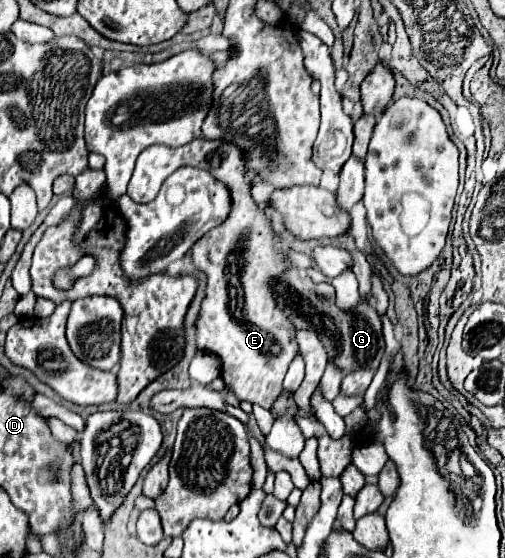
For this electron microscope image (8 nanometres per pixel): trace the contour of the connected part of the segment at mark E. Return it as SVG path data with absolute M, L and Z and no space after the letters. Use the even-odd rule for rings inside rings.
M194 139L176 149L152 145L138 155L126 193L136 203L150 203L158 195L162 183L178 171L178 167L210 171L218 181L230 187L232 199L226 221L210 229L192 247L192 265L206 275L206 297L202 299L196 319L196 345L222 359L222 379L238 401L258 403L270 409L282 391L288 365L298 353L294 325L290 325L284 311L278 309L268 287L268 279L278 275L278 269L286 269L284 255L274 247L274 233L266 213L250 197L250 181L244 177L242 151L230 143ZM230 255L236 257L236 263L230 261Z

